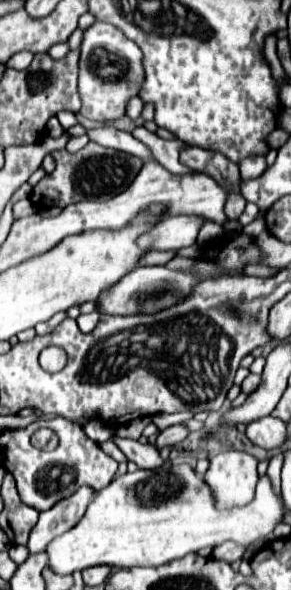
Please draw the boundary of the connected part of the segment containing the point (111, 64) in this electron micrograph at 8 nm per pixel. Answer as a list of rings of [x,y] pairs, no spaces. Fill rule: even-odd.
[[[94,22],[84,30],[80,46],[80,76],[78,92],[82,100],[80,114],[96,122],[112,122],[126,116],[126,106],[132,96],[138,96],[144,82],[142,50],[130,42],[116,26]]]

